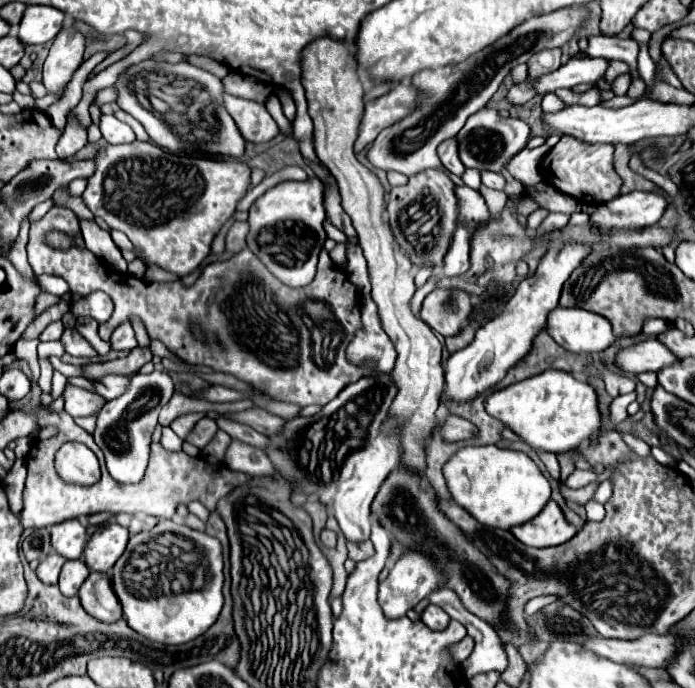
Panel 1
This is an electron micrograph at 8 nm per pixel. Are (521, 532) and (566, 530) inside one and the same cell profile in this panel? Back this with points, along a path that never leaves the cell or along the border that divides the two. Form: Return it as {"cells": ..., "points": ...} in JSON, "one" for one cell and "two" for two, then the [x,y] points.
{"cells":"one","points":[[552,538]]}

